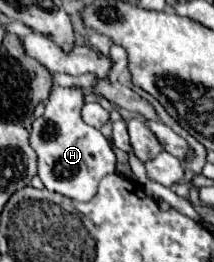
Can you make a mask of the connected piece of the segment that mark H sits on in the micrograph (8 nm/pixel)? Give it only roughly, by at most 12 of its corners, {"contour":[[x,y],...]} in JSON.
{"contour":[[55,86],[29,142],[47,190],[89,202],[115,172],[81,118],[83,88]]}

